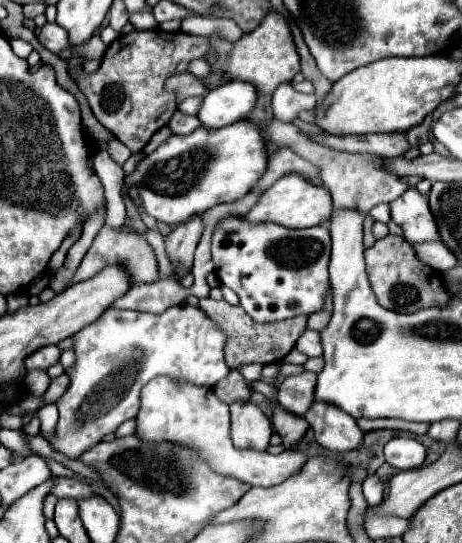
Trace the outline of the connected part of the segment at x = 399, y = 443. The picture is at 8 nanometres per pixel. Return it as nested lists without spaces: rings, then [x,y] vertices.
[[[391,438],[385,444],[385,460],[397,470],[419,468],[425,462],[425,446],[415,438]]]

